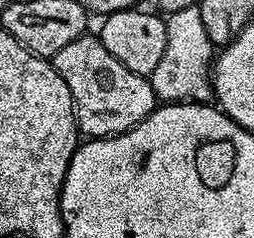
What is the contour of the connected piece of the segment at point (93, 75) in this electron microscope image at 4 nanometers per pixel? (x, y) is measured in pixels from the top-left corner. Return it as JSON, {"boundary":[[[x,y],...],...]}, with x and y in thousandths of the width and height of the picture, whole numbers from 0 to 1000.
{"boundary":[[[339,134],[307,168],[276,168],[276,185],[240,202],[197,256],[244,336],[260,336],[260,370],[276,370],[311,559],[350,584],[437,580],[445,563],[496,555],[575,504],[622,441],[594,340],[449,252],[374,139]]]}

